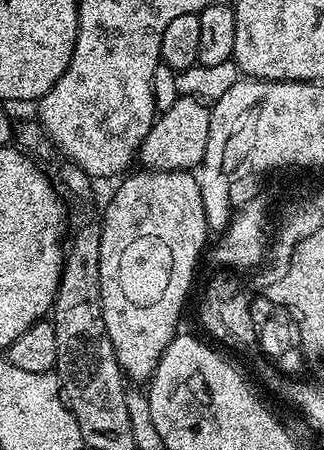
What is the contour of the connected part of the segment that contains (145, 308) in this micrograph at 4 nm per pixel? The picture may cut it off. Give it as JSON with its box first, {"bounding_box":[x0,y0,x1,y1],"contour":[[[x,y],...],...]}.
{"bounding_box":[100,170,208,381],"contour":[[[193,170],[136,171],[121,180],[123,183],[115,189],[106,212],[100,215],[100,297],[104,329],[112,341],[116,361],[121,365],[125,378],[146,381],[153,375],[156,365],[160,365],[164,349],[168,349],[175,335],[179,334],[178,322],[182,319],[182,310],[194,283],[194,270],[198,267],[208,228],[199,176]]]}

